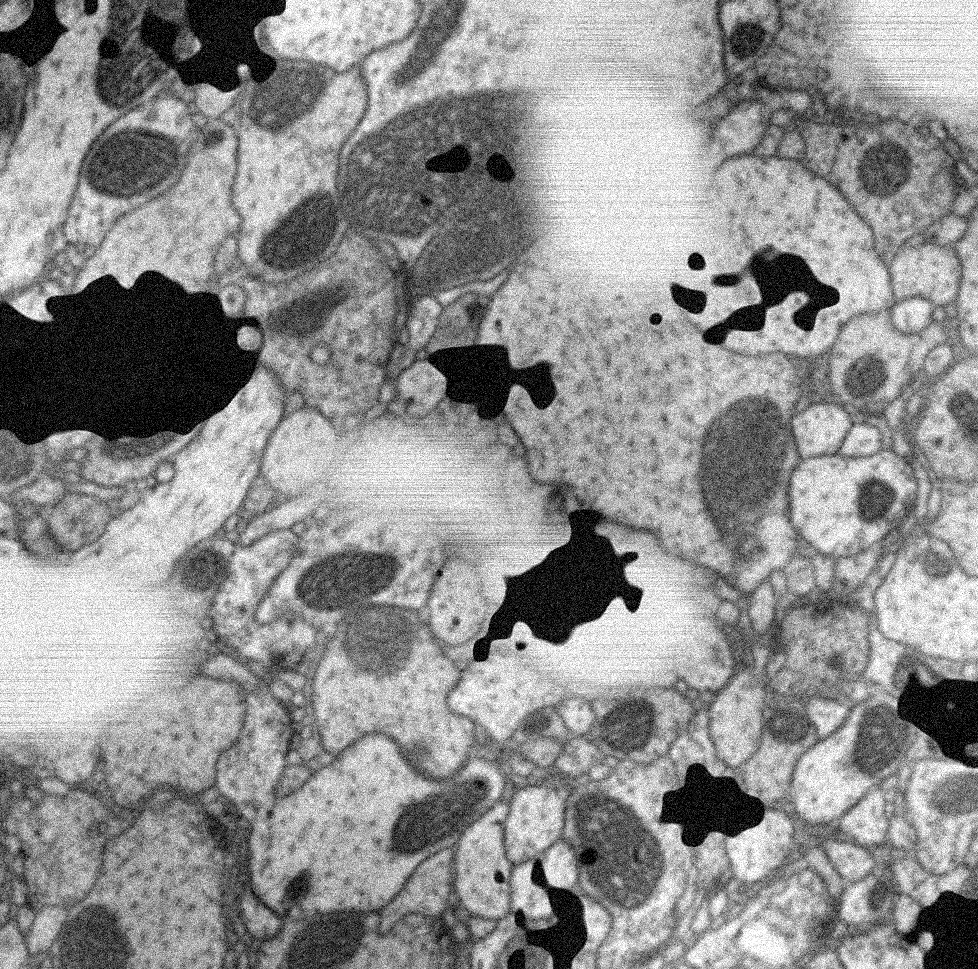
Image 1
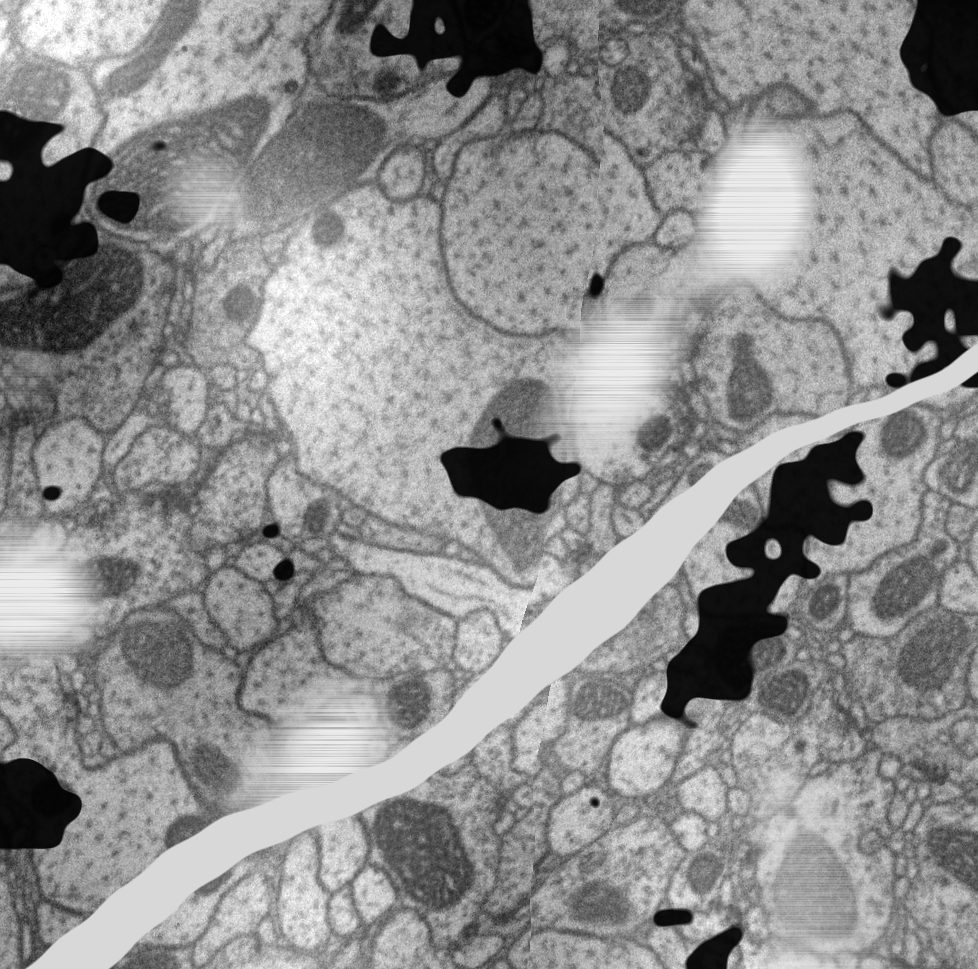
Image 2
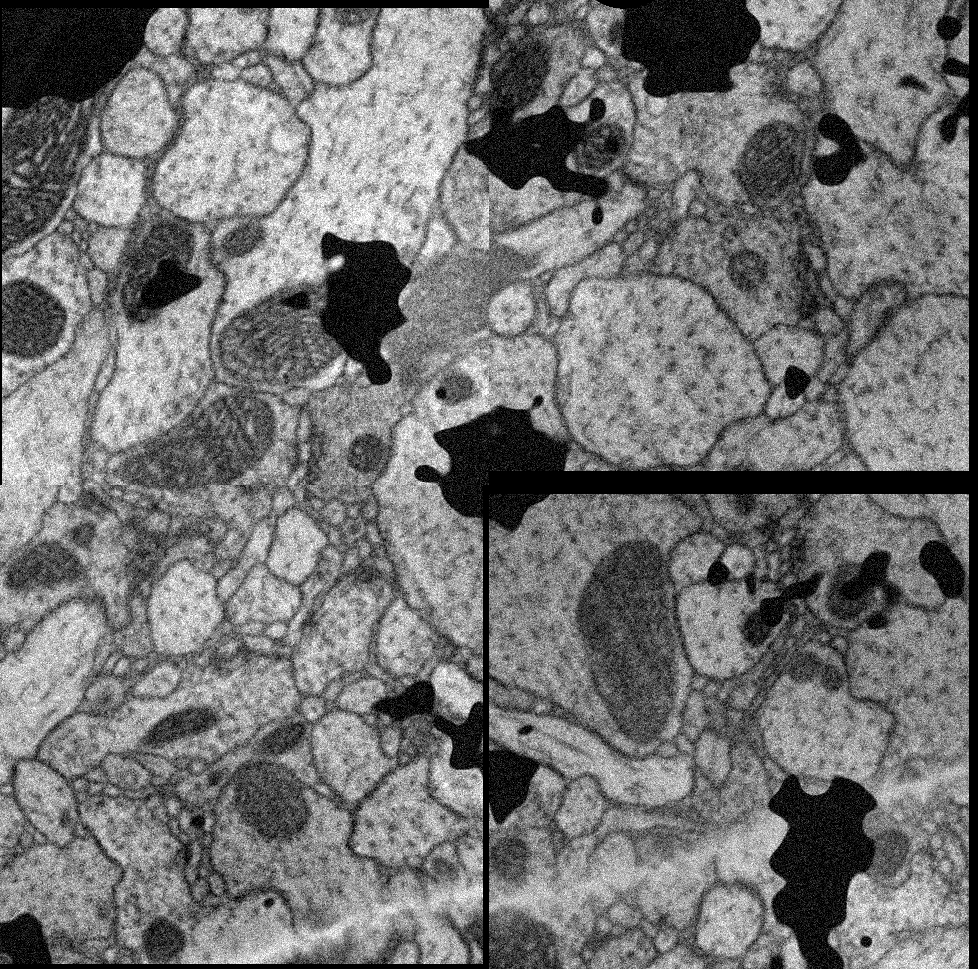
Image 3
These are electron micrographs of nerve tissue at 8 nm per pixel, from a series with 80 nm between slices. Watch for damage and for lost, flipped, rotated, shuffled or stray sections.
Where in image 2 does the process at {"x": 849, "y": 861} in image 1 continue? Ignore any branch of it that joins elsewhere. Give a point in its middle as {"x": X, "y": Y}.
{"x": 688, "y": 828}

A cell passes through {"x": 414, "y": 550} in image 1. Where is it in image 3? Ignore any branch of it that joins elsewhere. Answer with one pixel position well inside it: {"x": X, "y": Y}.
{"x": 214, "y": 710}

